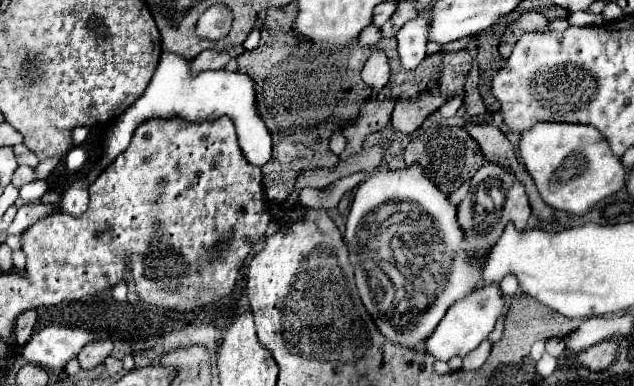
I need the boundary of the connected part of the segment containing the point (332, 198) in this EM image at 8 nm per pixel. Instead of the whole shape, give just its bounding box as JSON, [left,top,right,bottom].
[299,173,365,209]

